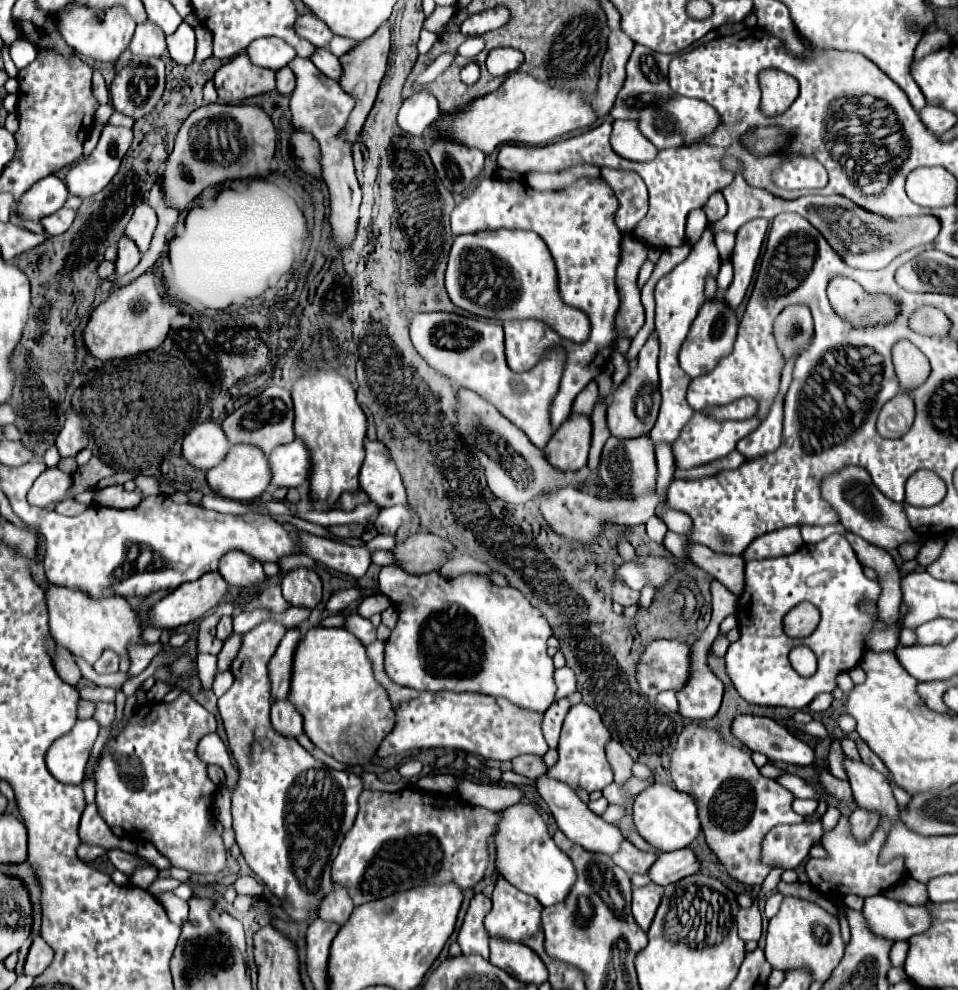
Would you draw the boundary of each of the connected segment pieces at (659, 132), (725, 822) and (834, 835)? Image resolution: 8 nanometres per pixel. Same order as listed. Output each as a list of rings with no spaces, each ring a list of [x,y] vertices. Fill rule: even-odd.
[[[635,45],[629,63],[627,63],[627,79],[623,89],[617,95],[617,101],[611,109],[613,119],[633,119],[637,121],[641,133],[657,147],[671,149],[693,145],[709,137],[721,123],[719,113],[705,101],[687,99],[671,91],[667,83],[667,67],[675,55],[657,53],[643,45]]]
[[[695,723],[687,725],[677,739],[671,755],[671,777],[675,787],[695,801],[705,841],[727,873],[745,885],[761,885],[771,871],[759,861],[765,833],[777,823],[803,821],[803,817],[791,809],[795,801],[793,793],[775,779],[763,777],[747,749],[733,747],[725,743],[717,731]]]
[[[841,817],[837,827],[823,835],[821,845],[827,849],[829,857],[827,859],[809,859],[807,865],[805,865],[809,879],[815,879],[815,889],[825,893],[825,895],[833,895],[837,891],[837,895],[841,893],[843,897],[849,895],[849,893],[859,895],[859,897],[869,897],[869,895],[877,895],[879,891],[883,891],[887,887],[893,887],[895,883],[903,881],[905,865],[903,865],[901,859],[893,859],[887,865],[879,863],[879,849],[885,843],[889,821],[883,819],[879,823],[879,827],[875,829],[873,837],[867,843],[853,841],[853,835],[849,833],[847,823],[849,823],[847,817]]]

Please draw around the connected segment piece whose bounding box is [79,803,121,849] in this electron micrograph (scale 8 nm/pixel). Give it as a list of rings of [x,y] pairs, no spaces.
[[[87,805],[81,817],[81,825],[79,825],[79,837],[83,843],[87,845],[99,845],[103,849],[111,849],[111,847],[119,847],[121,839],[117,839],[109,825],[101,819],[101,815],[93,805]]]

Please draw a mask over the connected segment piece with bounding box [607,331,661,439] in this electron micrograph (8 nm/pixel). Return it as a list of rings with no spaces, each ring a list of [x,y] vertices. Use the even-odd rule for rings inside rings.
[[[653,331],[639,351],[637,367],[629,373],[629,377],[611,395],[613,399],[611,399],[609,415],[607,415],[607,425],[609,425],[611,435],[629,439],[629,437],[639,437],[643,433],[649,433],[653,429],[653,425],[657,421],[657,413],[659,413],[659,403],[661,403],[657,357],[659,357],[659,341]],[[643,381],[647,381],[647,383],[643,383]]]

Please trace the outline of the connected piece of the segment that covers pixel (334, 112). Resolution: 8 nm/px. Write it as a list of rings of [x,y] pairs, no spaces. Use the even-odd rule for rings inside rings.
[[[295,57],[289,63],[289,67],[293,69],[295,79],[297,79],[295,91],[291,93],[293,123],[297,129],[305,129],[313,133],[313,137],[317,137],[321,145],[323,181],[329,187],[329,201],[331,201],[331,213],[329,213],[331,235],[333,235],[333,241],[339,245],[339,249],[345,249],[355,239],[357,221],[359,221],[359,203],[361,203],[361,189],[355,177],[355,169],[353,169],[351,147],[347,141],[343,141],[343,137],[339,137],[339,131],[345,127],[345,121],[353,109],[353,97],[349,97],[335,79],[325,77],[311,63],[311,59]]]

